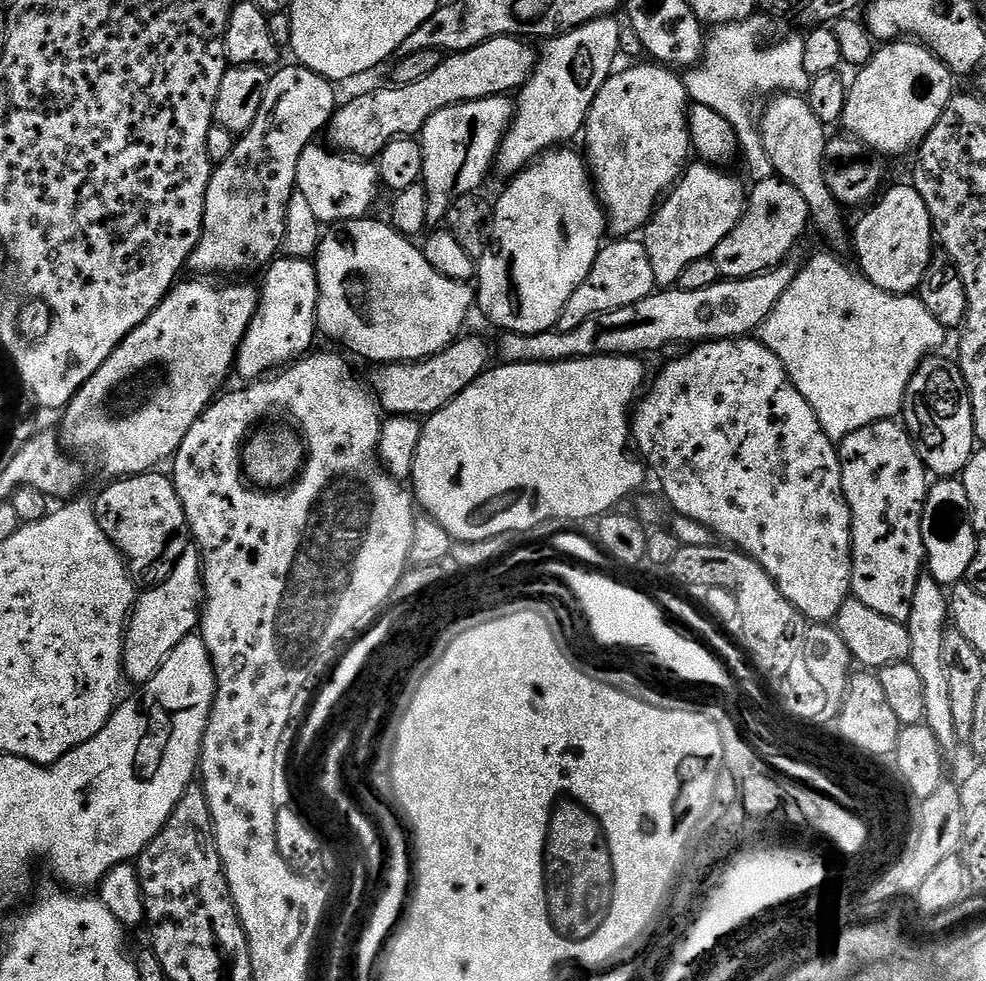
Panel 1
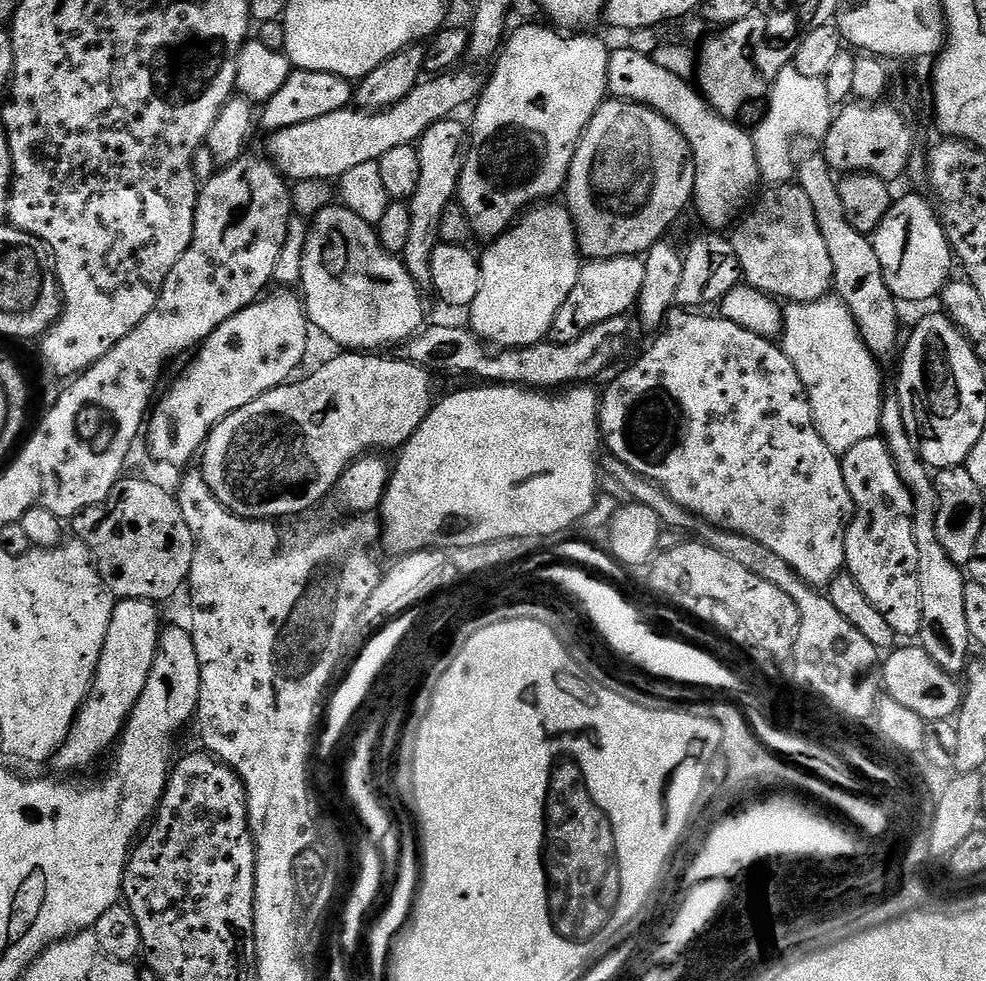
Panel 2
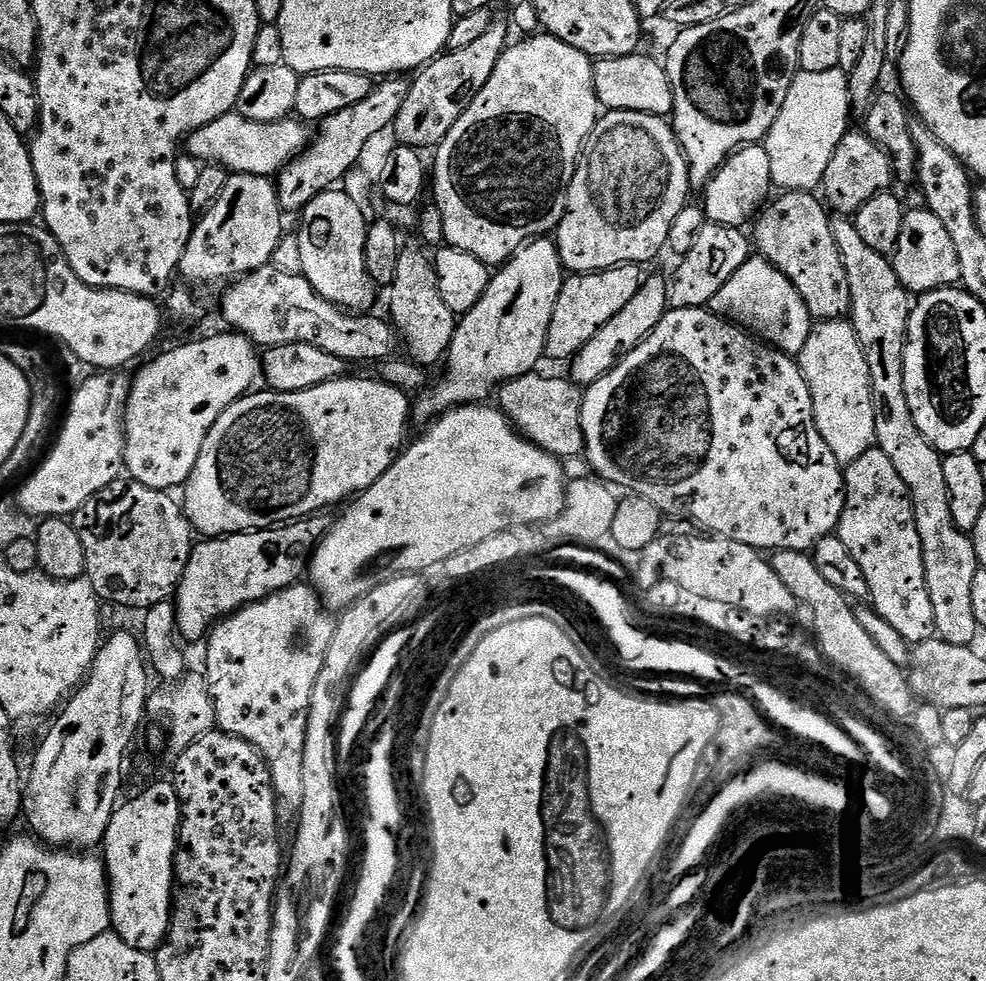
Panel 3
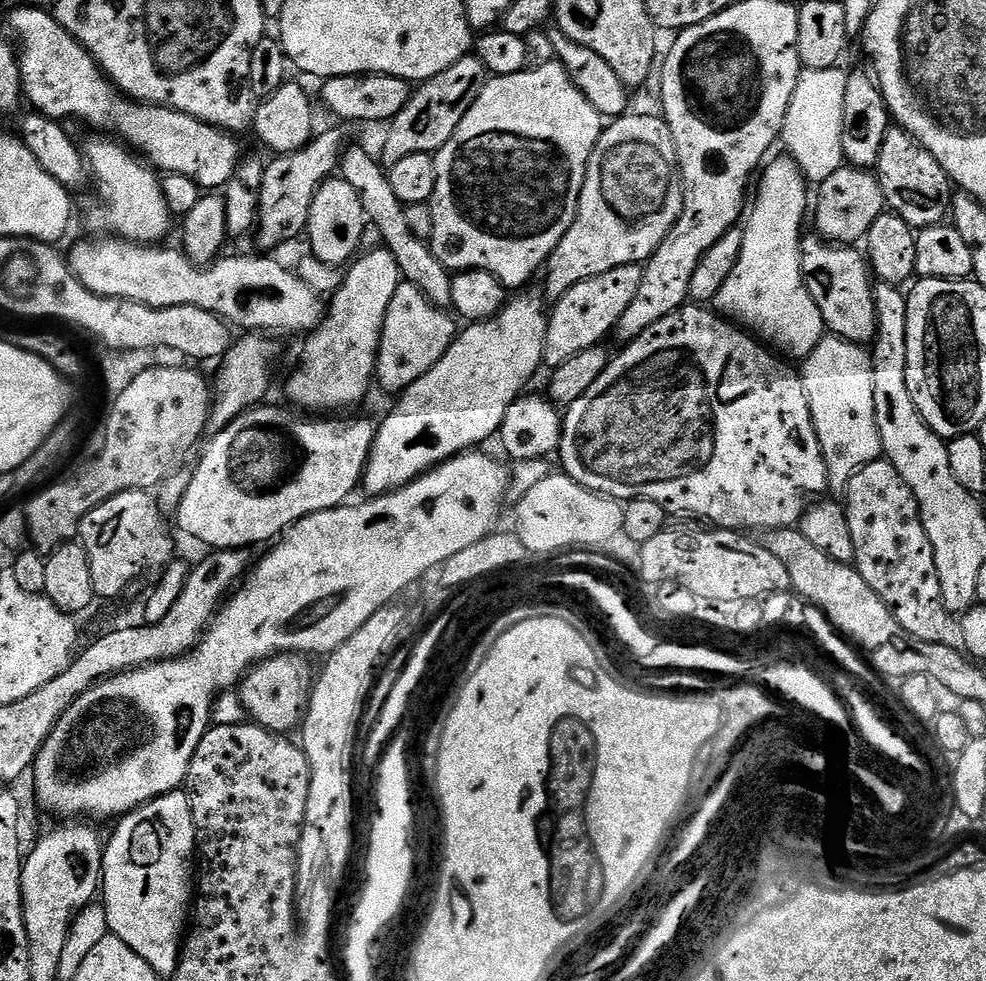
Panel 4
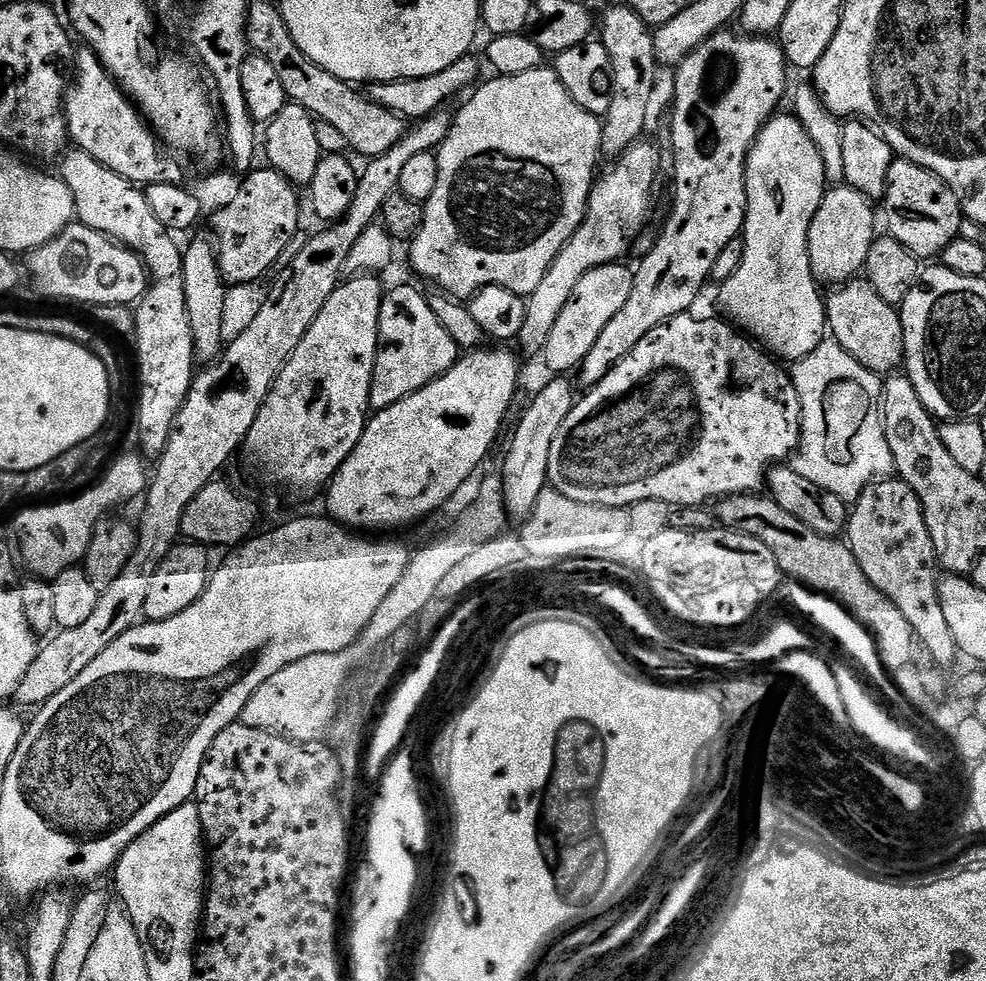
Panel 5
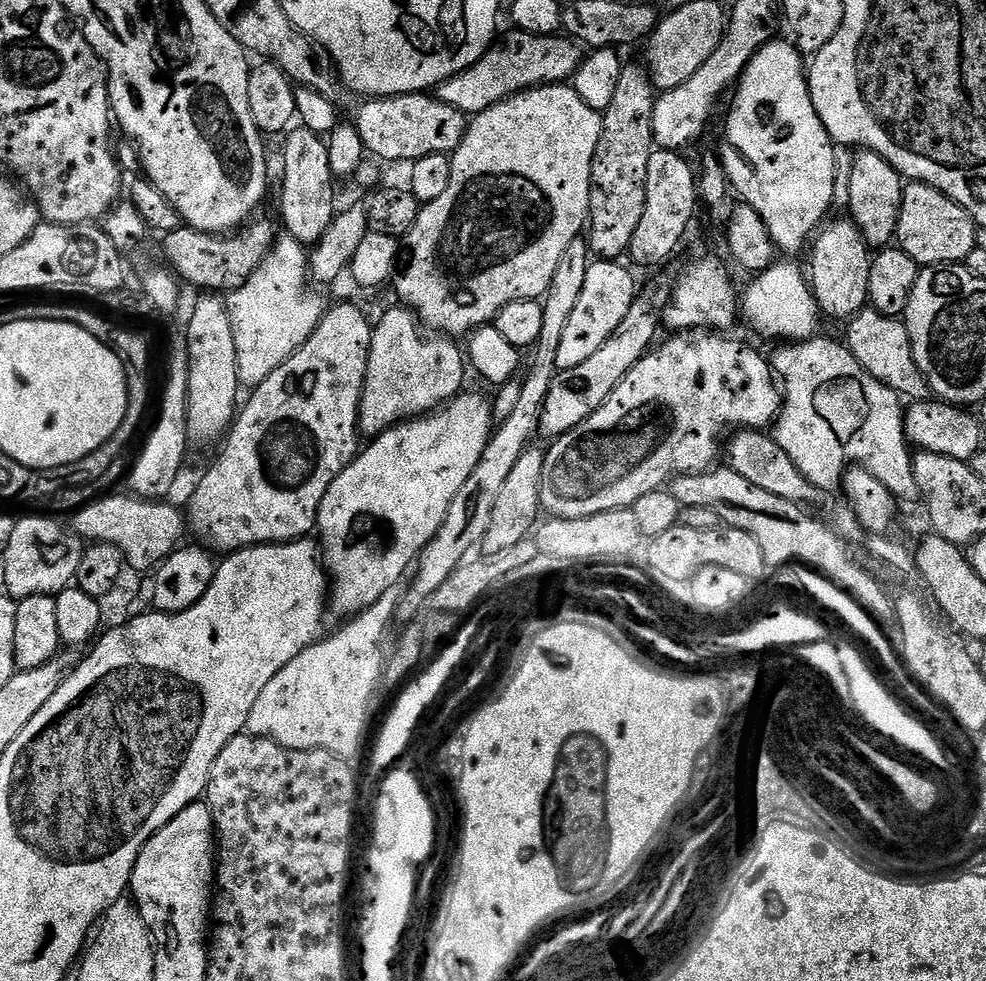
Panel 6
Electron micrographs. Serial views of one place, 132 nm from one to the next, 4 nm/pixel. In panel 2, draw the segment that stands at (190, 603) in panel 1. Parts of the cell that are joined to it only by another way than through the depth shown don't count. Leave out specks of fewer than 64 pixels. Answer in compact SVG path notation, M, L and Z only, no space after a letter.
M142 598L116 600L110 630L106 630L106 642L102 646L102 658L98 662L96 677L92 679L92 691L89 692L75 722L72 723L72 729L66 742L50 761L51 767L54 766L60 771L57 773L84 772L99 756L104 756L107 752L109 755L115 749L138 698L142 698L142 690L146 690L146 682L150 678L150 670L154 666L154 658L158 654L162 623L160 624L160 612L156 608L159 607L153 601Z

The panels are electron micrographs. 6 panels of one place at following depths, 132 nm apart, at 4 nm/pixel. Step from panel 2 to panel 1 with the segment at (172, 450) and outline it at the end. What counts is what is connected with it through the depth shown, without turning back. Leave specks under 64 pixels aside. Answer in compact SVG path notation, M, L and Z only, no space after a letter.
M277 258L267 265L264 288L259 289L260 305L246 330L236 355L236 368L241 381L261 379L311 353L318 325L316 311L320 288L316 284L316 266L311 259Z

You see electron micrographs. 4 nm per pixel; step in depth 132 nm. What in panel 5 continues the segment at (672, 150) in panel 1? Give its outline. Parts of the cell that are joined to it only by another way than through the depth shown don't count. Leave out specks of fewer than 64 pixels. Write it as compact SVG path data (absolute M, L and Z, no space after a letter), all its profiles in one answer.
M637 142L620 153L613 168L599 173L592 185L588 199L588 209L578 230L566 242L566 246L554 258L550 270L546 270L542 282L527 296L526 323L522 325L518 337L519 351L528 356L539 357L544 351L550 333L554 331L554 322L558 314L570 302L574 286L598 266L617 263L630 245L639 240L648 219L652 216L652 207L656 204L656 183L660 180L660 152L652 144Z

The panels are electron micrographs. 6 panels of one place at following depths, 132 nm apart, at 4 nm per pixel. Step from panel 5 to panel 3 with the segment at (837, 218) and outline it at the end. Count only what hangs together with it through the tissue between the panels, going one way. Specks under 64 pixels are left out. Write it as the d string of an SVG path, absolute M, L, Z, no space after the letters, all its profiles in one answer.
M849 130L838 143L826 169L822 183L822 200L833 213L852 218L867 200L889 191L892 184L894 175L891 158L864 130Z

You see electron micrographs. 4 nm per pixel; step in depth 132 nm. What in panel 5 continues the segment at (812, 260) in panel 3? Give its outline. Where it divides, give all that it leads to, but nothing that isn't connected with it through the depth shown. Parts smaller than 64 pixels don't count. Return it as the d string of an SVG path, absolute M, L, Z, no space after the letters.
M866 278L850 280L829 292L832 293L826 296L826 328L831 339L875 376L893 375L904 362L904 331L897 305L884 301Z

